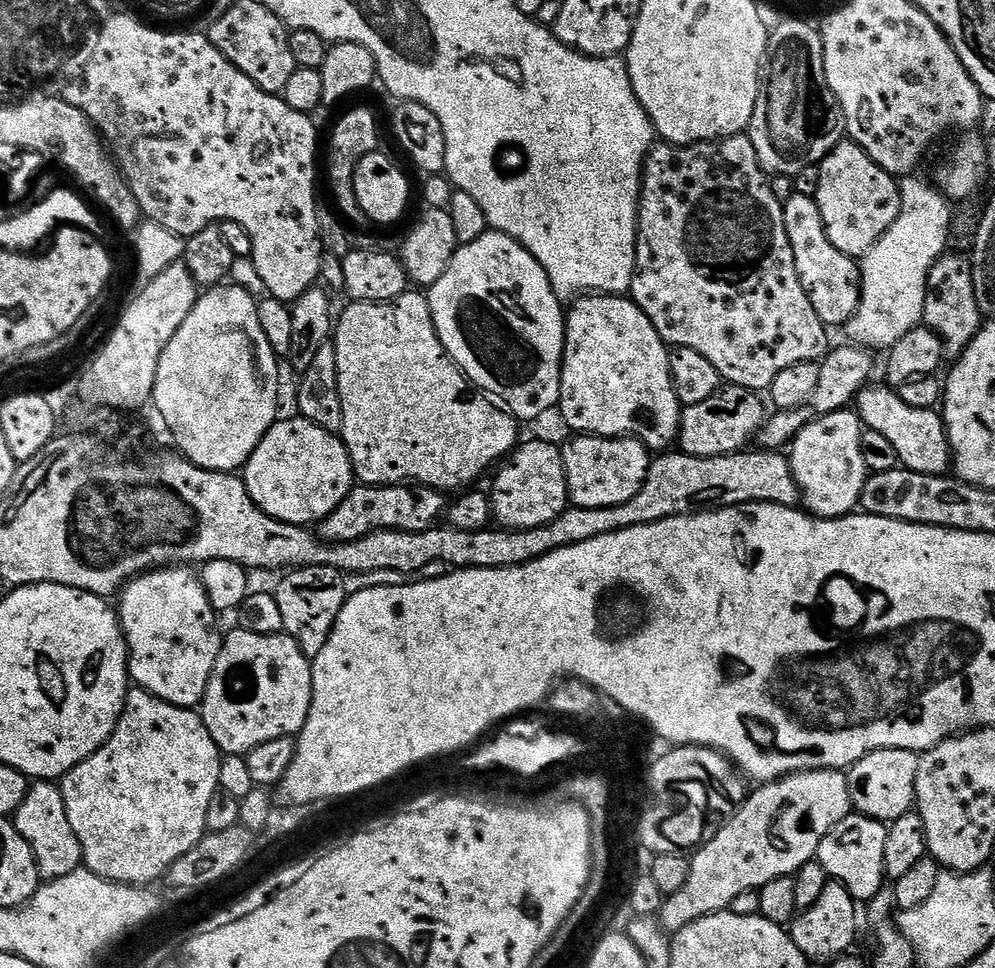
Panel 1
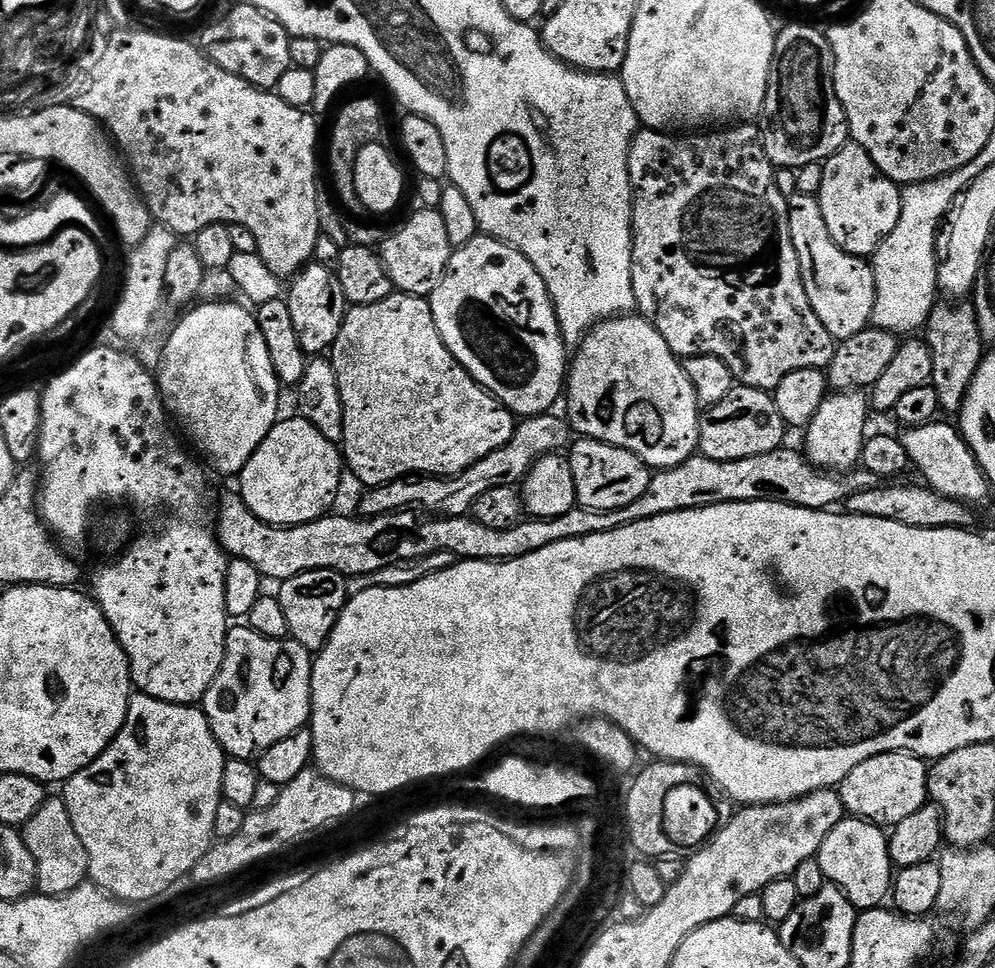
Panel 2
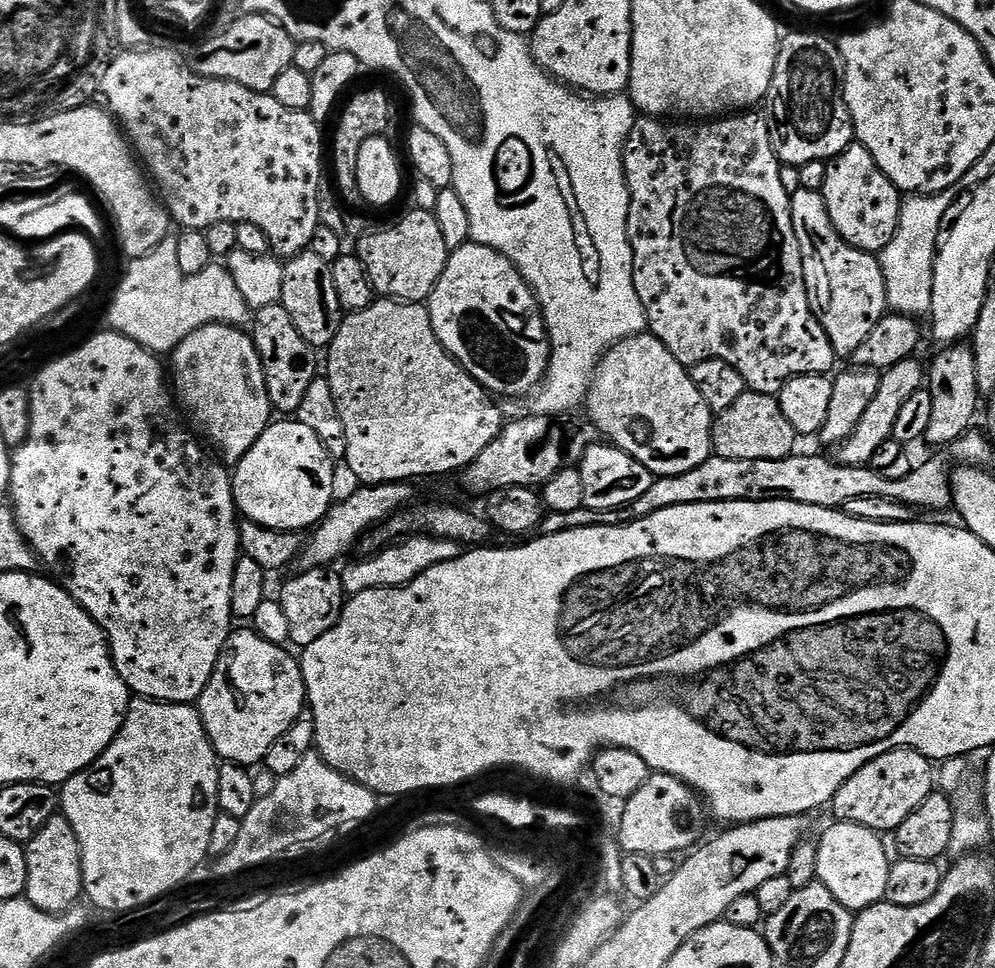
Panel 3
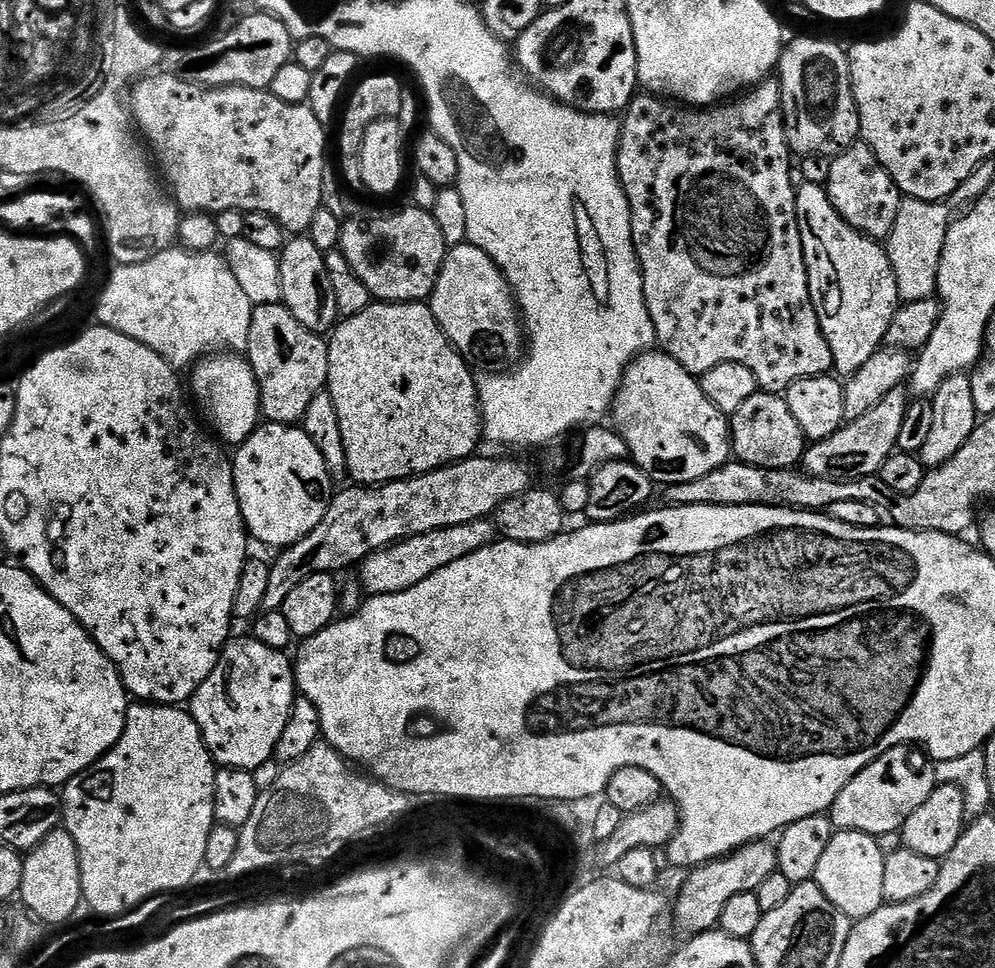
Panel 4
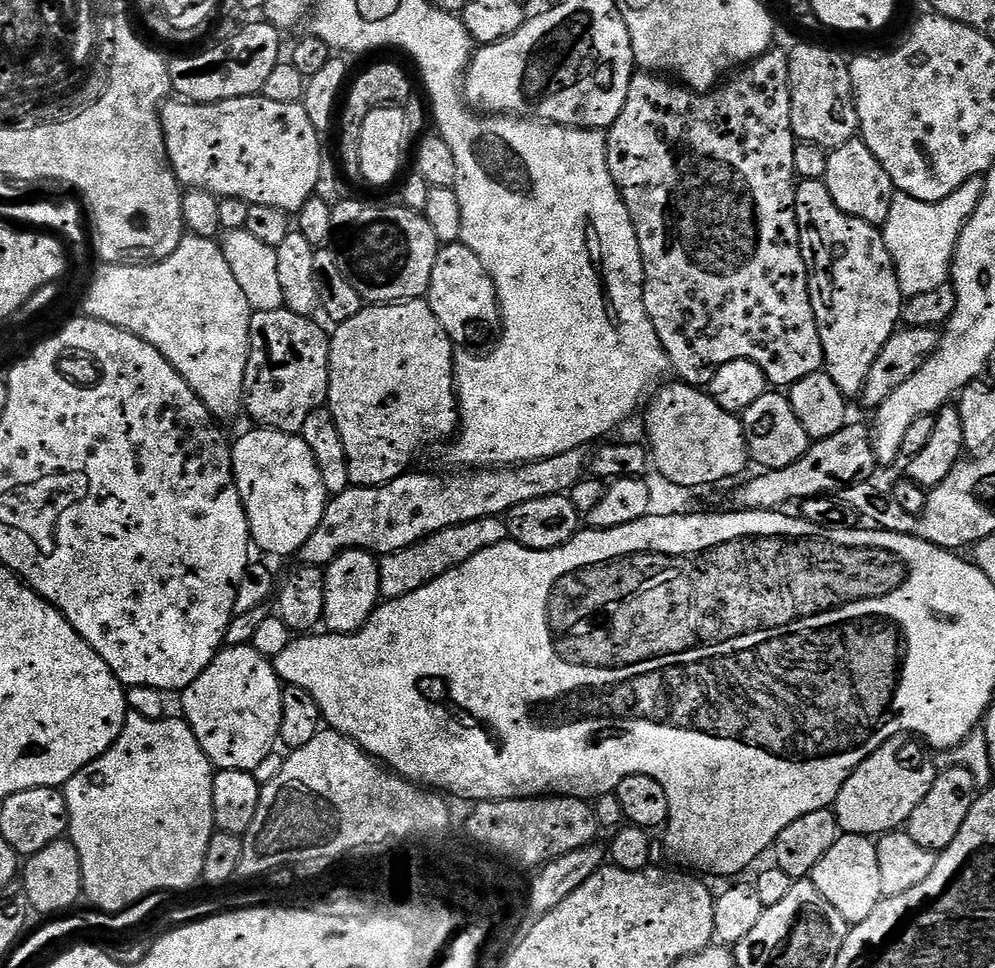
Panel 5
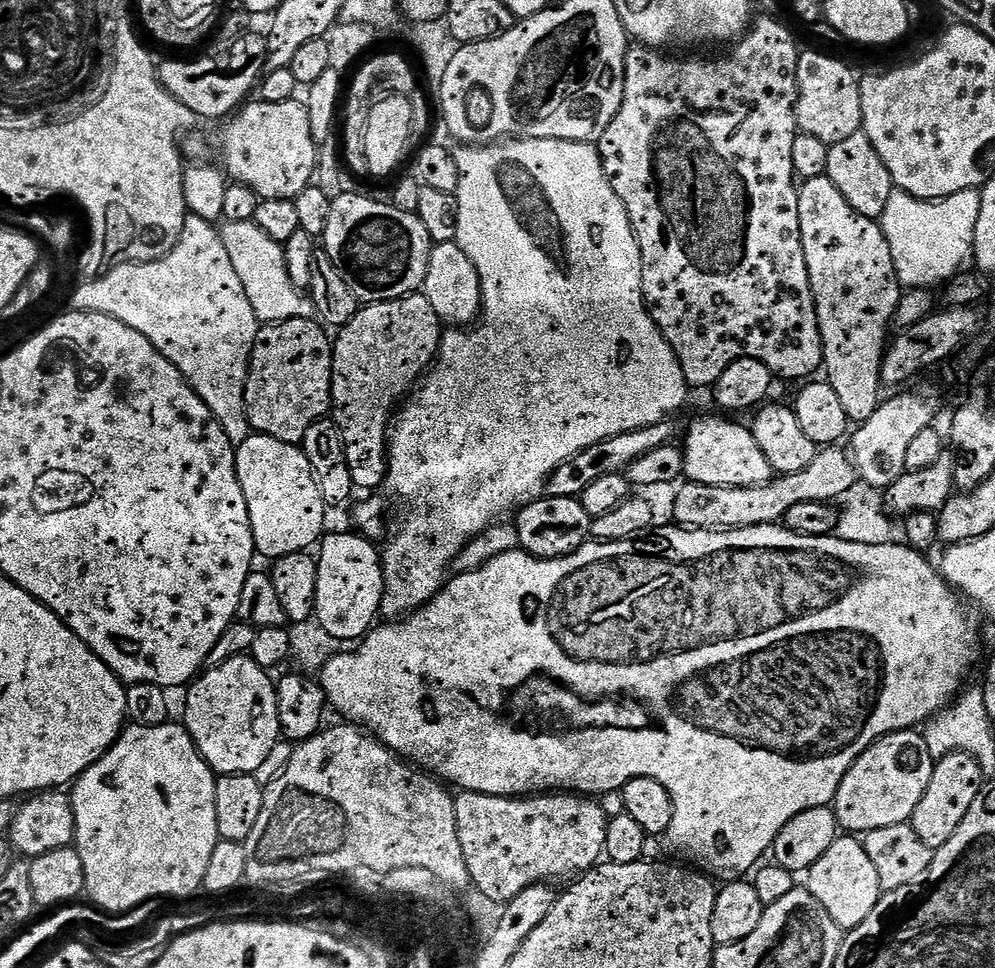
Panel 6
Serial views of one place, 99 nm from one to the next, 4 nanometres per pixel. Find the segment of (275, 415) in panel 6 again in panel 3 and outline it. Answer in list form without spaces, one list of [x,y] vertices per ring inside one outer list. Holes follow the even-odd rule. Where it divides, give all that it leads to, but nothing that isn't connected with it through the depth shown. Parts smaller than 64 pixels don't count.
[[[281,303],[255,309],[250,320],[250,335],[260,355],[266,378],[266,394],[270,394],[273,409],[280,414],[296,413],[298,406],[302,406],[306,390],[310,390],[310,382],[318,378],[317,349],[298,334],[293,319]]]

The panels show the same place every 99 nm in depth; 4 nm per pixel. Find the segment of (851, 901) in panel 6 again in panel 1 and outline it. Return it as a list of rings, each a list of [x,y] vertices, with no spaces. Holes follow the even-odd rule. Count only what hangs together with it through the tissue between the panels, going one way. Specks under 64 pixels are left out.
[[[849,814],[822,838],[816,851],[816,859],[826,870],[826,874],[835,883],[841,884],[852,899],[857,902],[867,902],[878,894],[886,884],[884,874],[884,859],[886,858],[887,827],[879,820],[871,820],[868,816]]]

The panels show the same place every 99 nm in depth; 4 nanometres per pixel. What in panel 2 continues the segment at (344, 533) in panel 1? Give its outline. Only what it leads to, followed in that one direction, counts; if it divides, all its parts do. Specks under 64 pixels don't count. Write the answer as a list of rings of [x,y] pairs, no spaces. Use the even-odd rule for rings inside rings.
[[[543,412],[541,416],[525,416],[517,423],[514,434],[506,446],[494,450],[486,458],[474,462],[474,466],[467,468],[465,472],[460,472],[457,476],[403,476],[397,480],[391,480],[381,484],[378,488],[368,488],[365,496],[360,500],[361,517],[381,516],[391,512],[402,512],[405,510],[419,509],[421,513],[433,516],[466,516],[471,513],[474,502],[486,494],[486,490],[494,490],[494,486],[516,486],[528,475],[531,467],[543,456],[551,456],[567,449],[570,444],[570,425],[563,415],[556,416],[552,412]]]

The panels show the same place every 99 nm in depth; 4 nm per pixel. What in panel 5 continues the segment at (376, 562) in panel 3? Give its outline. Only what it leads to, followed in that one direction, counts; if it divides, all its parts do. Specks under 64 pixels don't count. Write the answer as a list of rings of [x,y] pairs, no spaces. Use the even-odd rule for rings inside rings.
[[[501,517],[478,518],[465,524],[455,524],[446,530],[434,533],[409,548],[398,550],[389,556],[379,557],[380,594],[384,600],[397,600],[446,574],[446,570],[454,570],[454,566],[462,566],[466,558],[474,558],[478,550],[486,550],[490,546],[498,546],[509,539],[507,523]]]

